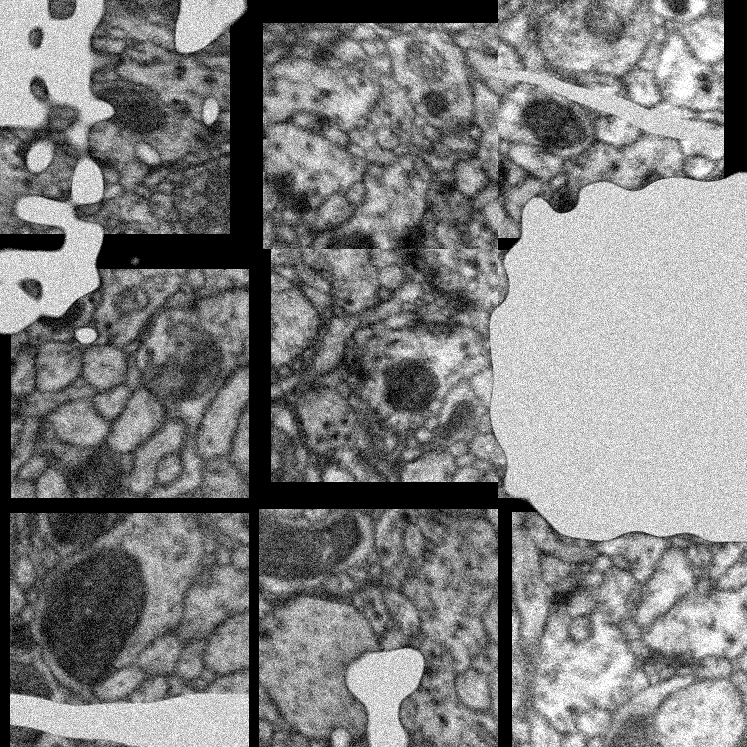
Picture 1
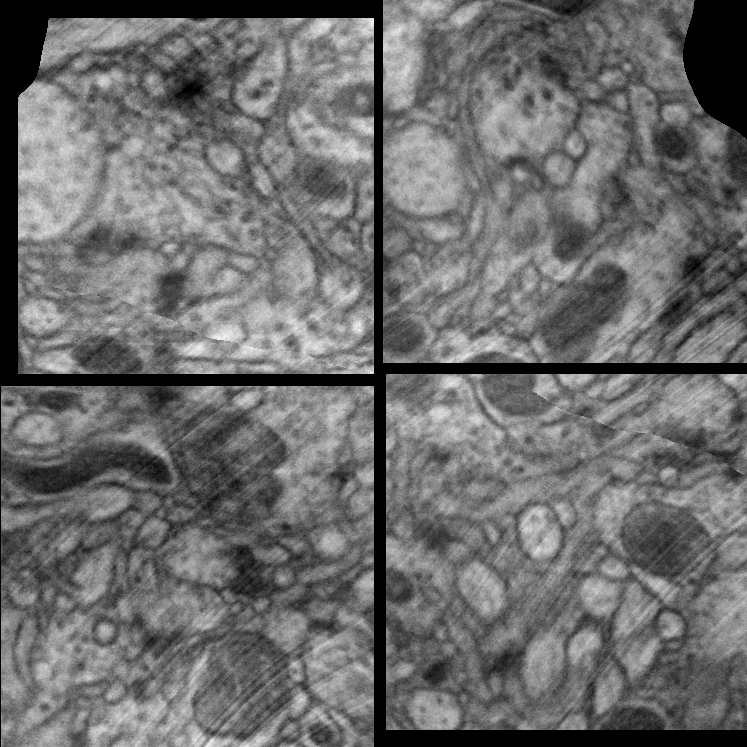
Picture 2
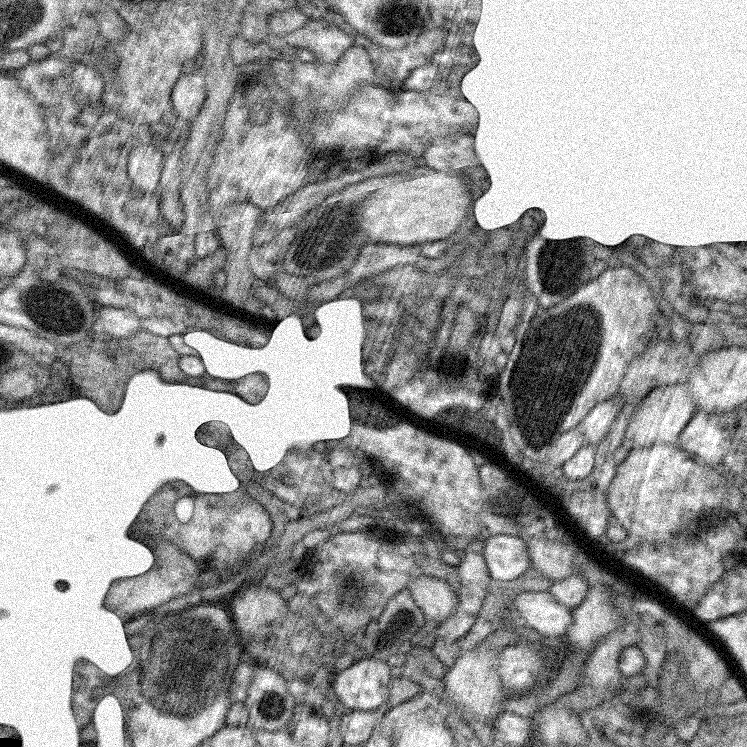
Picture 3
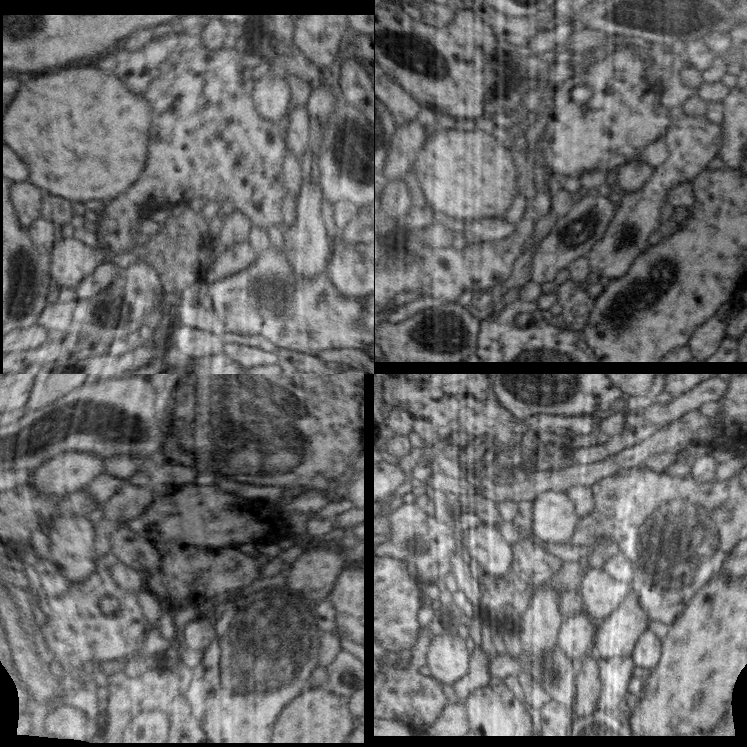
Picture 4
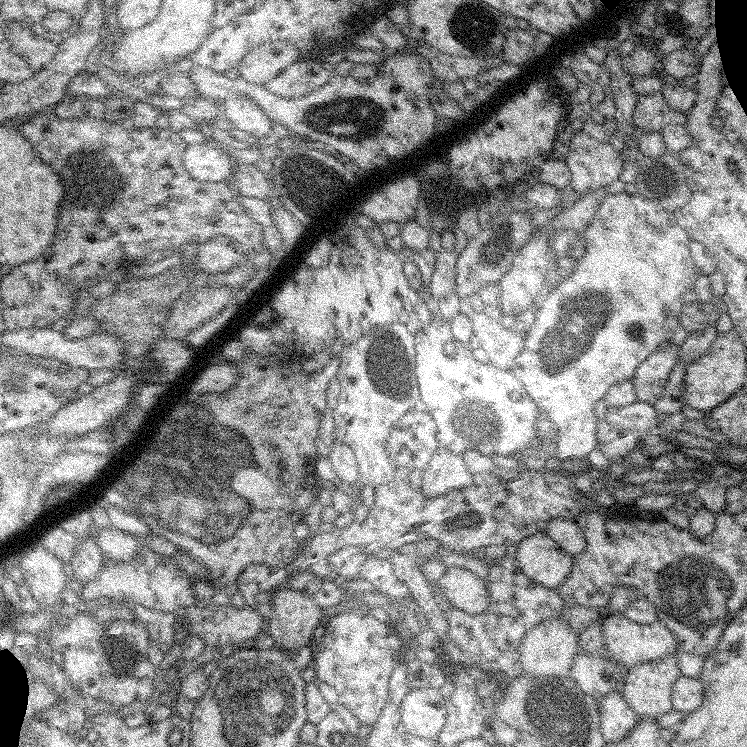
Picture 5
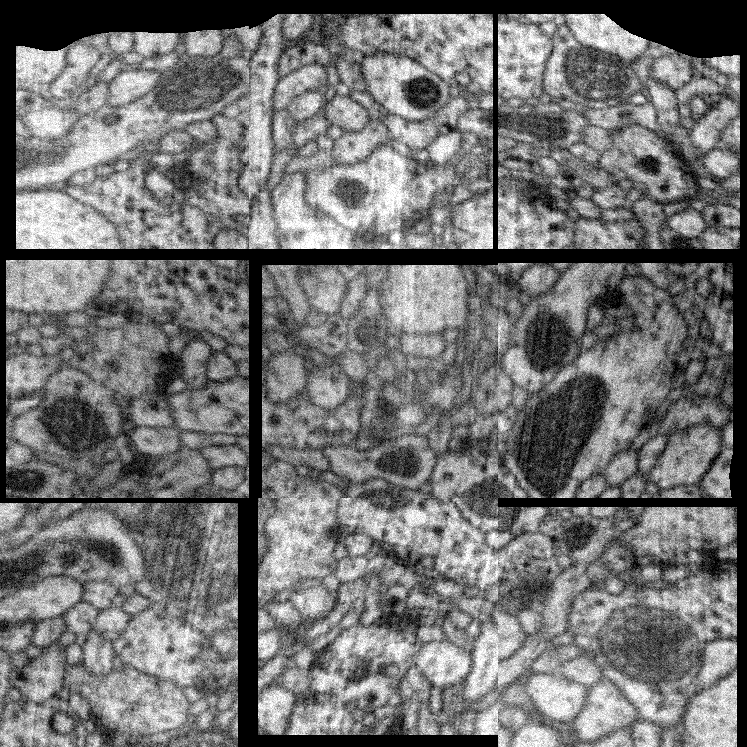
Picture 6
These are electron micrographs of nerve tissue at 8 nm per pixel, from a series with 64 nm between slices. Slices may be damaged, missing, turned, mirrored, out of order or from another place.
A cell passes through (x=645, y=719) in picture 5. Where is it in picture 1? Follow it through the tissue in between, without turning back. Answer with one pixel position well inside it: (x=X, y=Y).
(x=169, y=439)

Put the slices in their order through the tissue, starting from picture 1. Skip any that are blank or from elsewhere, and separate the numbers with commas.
1, 3, 6, 2, 4, 5

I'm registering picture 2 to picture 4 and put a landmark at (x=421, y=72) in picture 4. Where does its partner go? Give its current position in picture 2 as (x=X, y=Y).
(x=367, y=114)

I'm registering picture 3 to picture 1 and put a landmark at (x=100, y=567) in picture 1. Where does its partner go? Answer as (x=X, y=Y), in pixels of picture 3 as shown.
(x=571, y=323)

